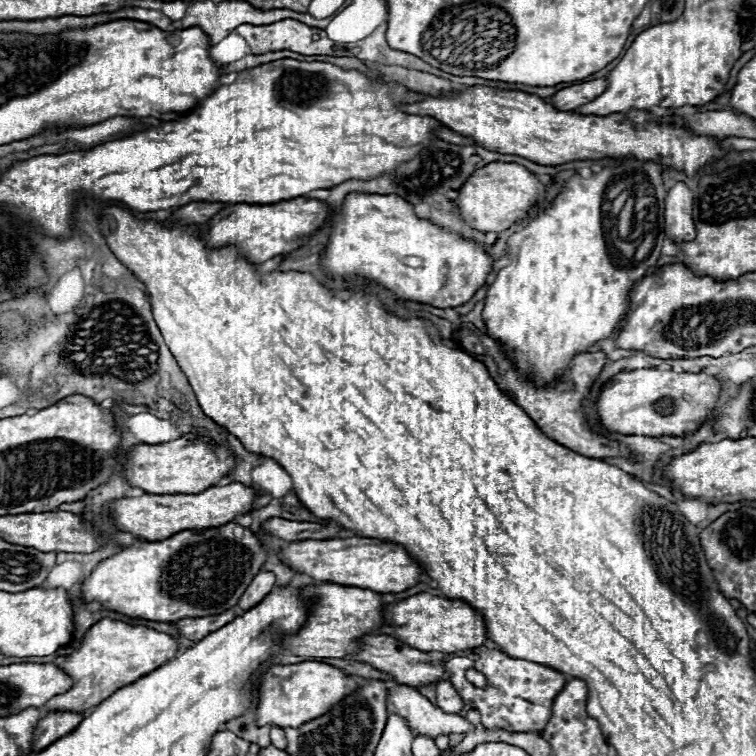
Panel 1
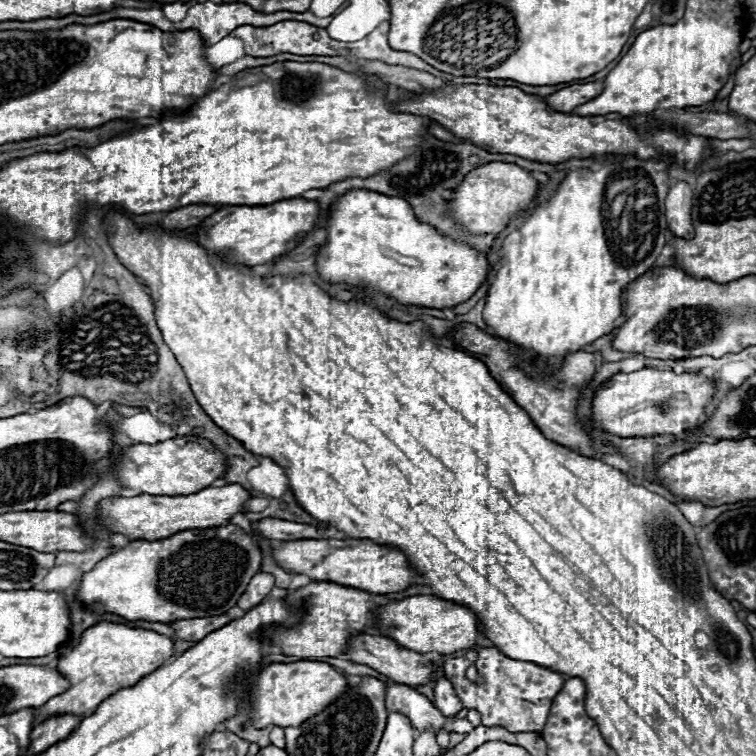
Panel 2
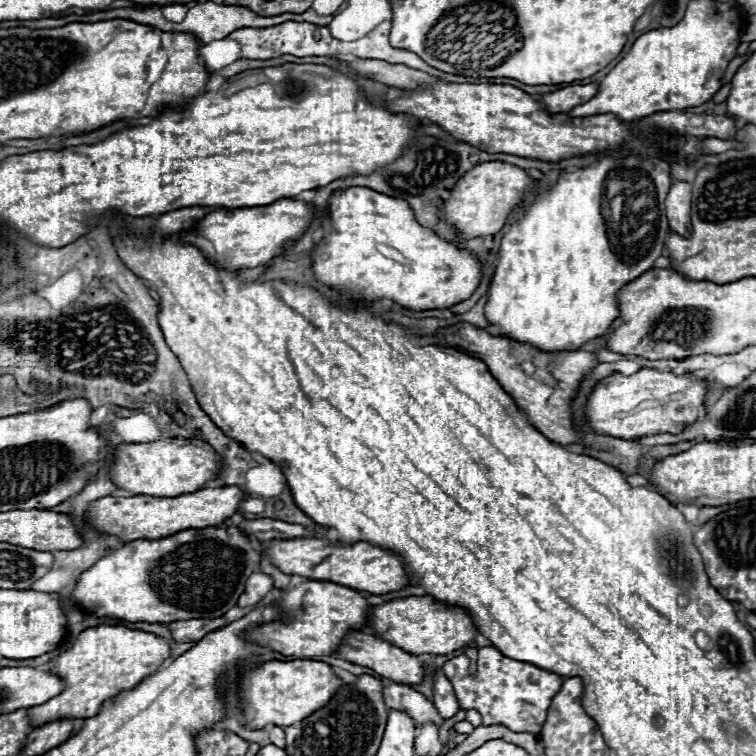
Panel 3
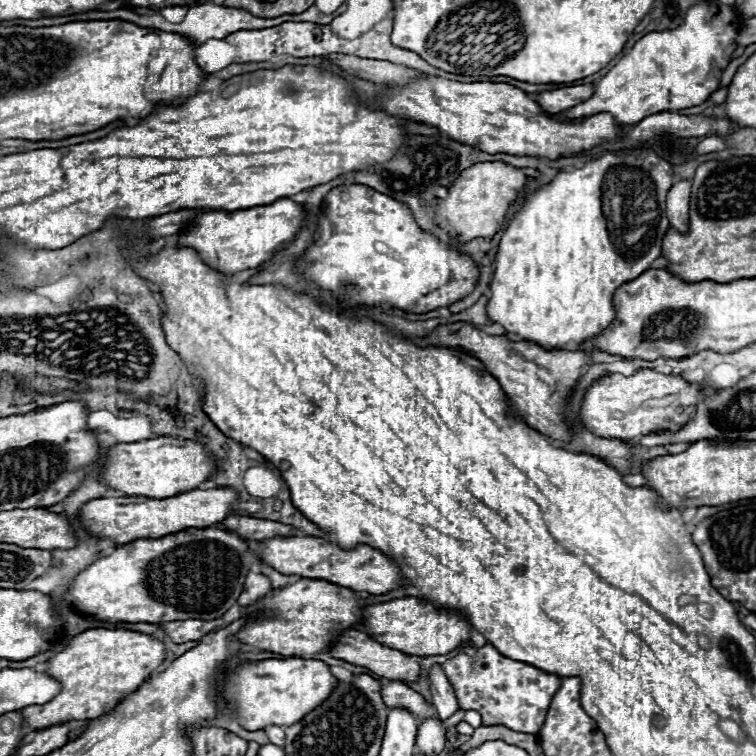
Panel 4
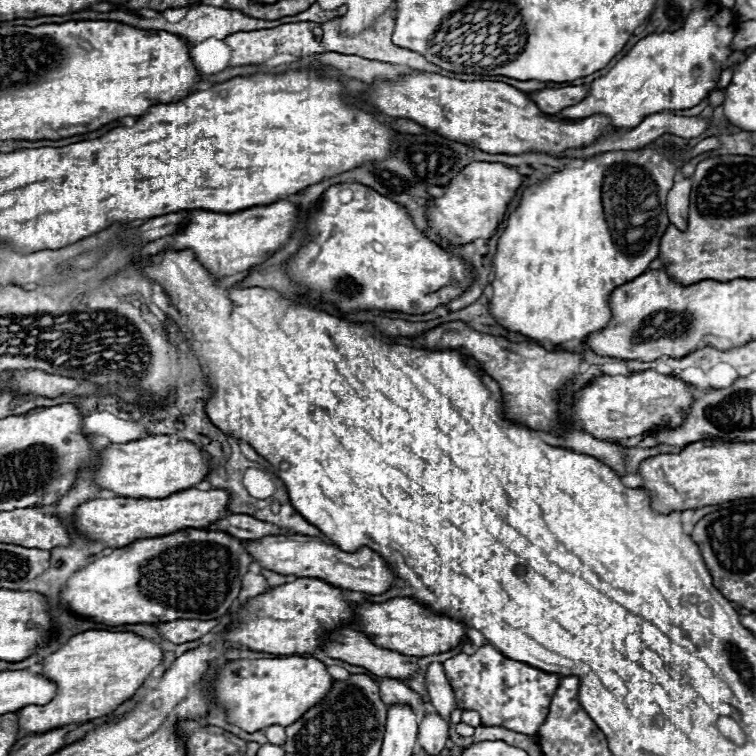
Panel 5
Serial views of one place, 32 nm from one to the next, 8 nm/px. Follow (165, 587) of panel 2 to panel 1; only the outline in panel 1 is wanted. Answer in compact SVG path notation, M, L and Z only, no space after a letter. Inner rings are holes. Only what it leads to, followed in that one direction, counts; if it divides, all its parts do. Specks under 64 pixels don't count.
M234 522L208 530L184 530L166 540L134 542L102 560L84 578L82 600L96 600L104 610L154 622L216 616L238 604L264 560L266 550L258 536Z

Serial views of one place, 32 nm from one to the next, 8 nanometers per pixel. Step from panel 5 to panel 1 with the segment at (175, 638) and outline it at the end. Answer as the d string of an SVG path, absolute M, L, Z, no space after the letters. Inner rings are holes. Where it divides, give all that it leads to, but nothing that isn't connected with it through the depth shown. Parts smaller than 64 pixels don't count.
M226 610L218 616L206 616L206 618L184 618L176 622L178 636L188 638L188 640L202 640L202 636L208 636L210 632L226 626L230 620L234 620L232 610Z

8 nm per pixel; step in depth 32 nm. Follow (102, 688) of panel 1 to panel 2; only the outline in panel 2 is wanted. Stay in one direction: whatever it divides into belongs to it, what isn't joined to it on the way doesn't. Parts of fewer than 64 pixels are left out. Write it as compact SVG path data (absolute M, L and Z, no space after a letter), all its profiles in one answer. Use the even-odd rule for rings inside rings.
M100 622L80 636L78 644L62 654L58 658L56 670L70 682L70 688L54 700L48 700L42 708L36 708L38 716L34 718L36 724L50 716L62 716L62 714L72 714L72 716L90 716L98 704L112 694L116 694L122 688L134 686L138 680L144 676L152 674L156 668L160 668L170 656L172 656L172 640L150 632L142 628L128 628L124 624L112 624L112 622Z

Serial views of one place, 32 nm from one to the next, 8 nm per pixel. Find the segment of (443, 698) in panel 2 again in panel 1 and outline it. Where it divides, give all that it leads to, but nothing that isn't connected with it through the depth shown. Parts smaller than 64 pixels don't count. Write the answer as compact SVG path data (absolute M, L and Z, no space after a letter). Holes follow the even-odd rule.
M448 680L436 682L436 706L446 714L458 714L464 706L462 698L454 690L454 686Z

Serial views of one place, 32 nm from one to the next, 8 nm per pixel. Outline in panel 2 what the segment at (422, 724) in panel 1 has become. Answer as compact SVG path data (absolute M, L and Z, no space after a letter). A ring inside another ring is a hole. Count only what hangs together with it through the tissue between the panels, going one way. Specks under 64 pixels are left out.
M392 684L386 688L386 708L390 712L400 712L408 716L412 726L420 732L426 728L434 728L436 732L446 728L448 732L458 734L468 734L474 730L474 726L466 718L458 720L454 716L442 716L440 710L424 694L406 684Z

